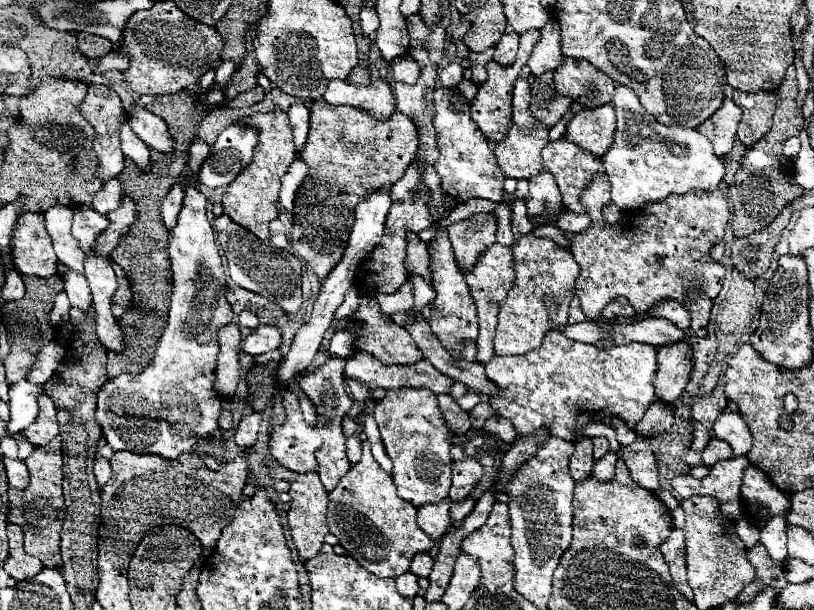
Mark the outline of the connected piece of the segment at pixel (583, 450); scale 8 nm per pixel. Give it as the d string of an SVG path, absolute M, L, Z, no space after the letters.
M582 437L576 441L576 451L570 459L570 475L574 481L584 481L592 473L594 457L592 457L592 439Z

